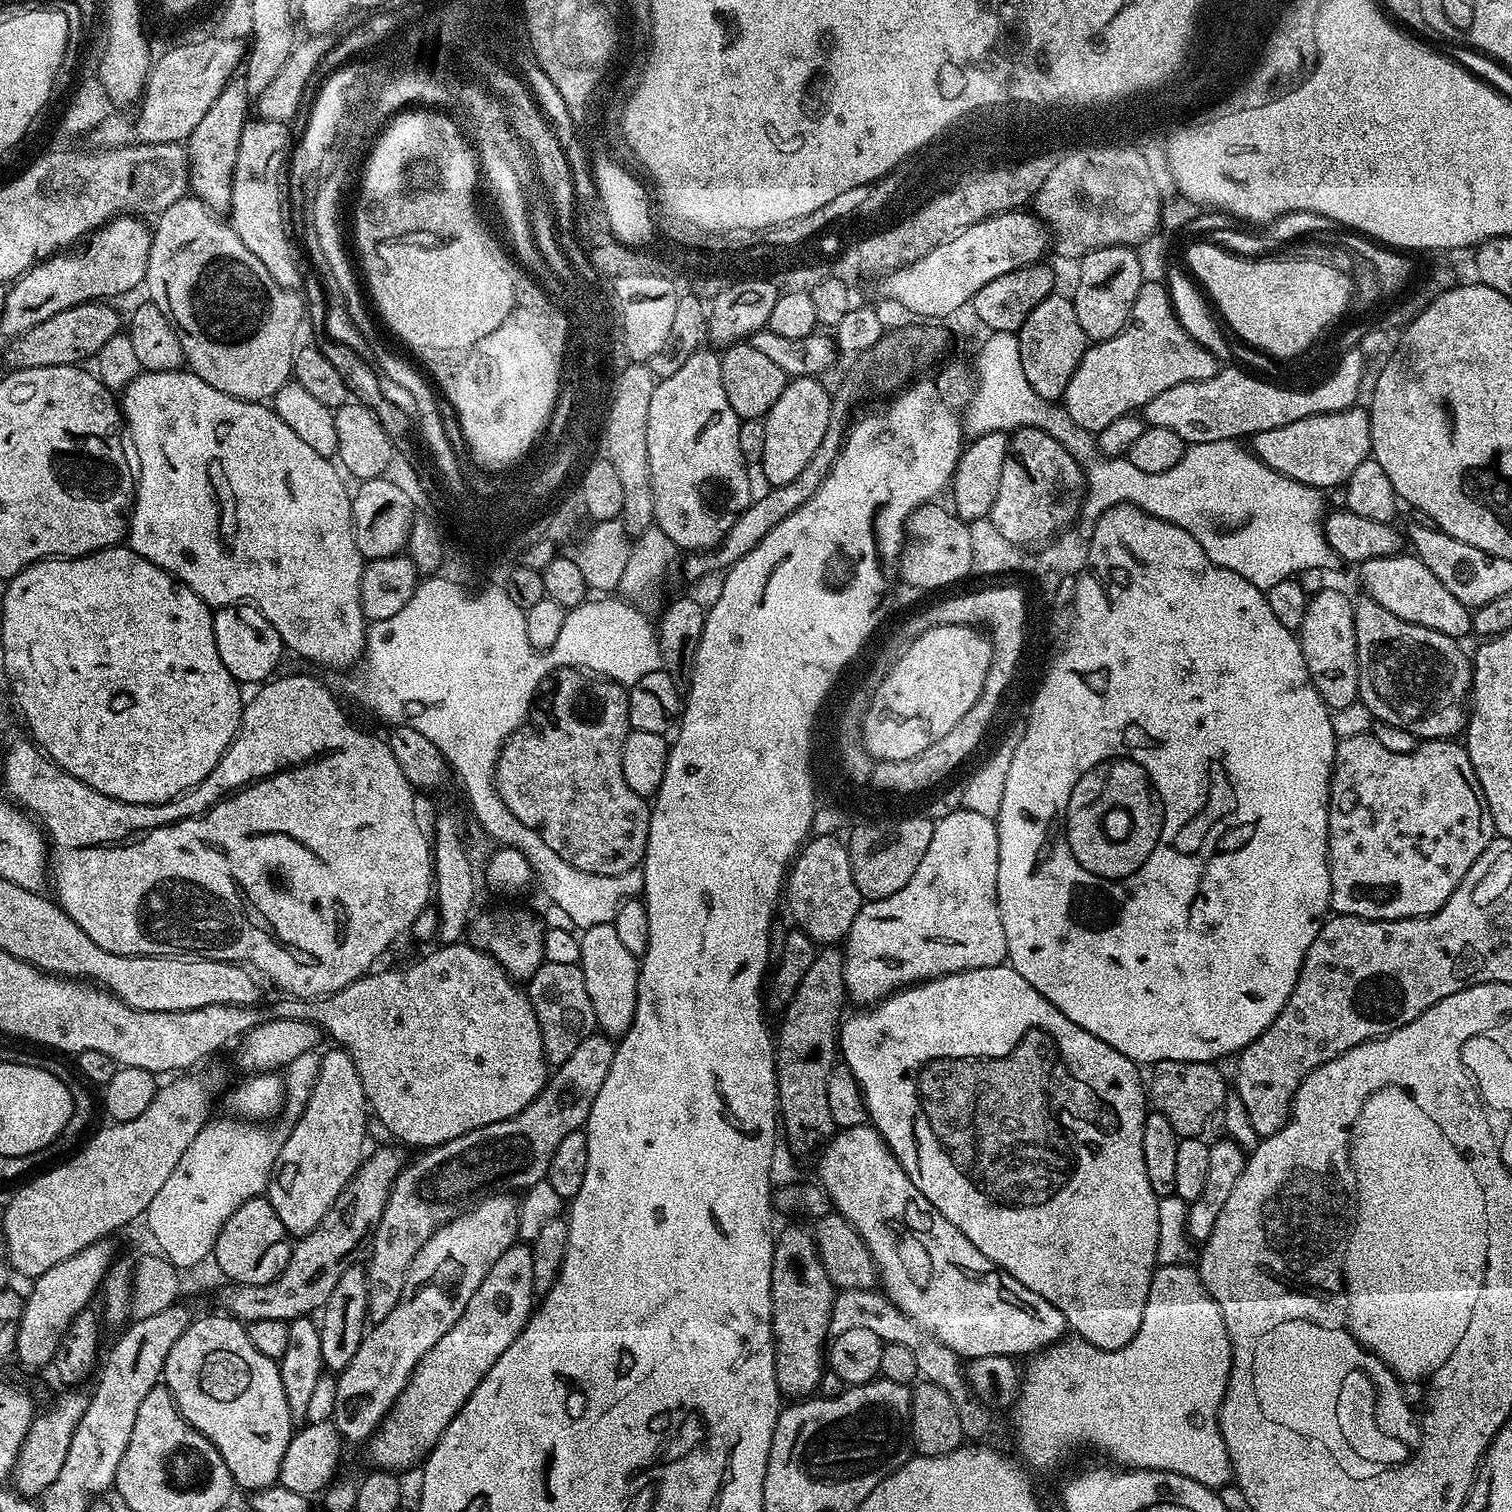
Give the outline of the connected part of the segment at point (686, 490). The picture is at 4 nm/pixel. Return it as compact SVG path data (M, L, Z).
M708 346L700 347L697 352L690 354L690 359L675 374L670 374L670 378L659 381L654 390L654 398L650 398L650 414L646 414L646 449L649 455L649 476L653 490L654 524L655 527L663 530L666 538L673 540L677 549L688 552L703 552L713 548L718 542L722 542L726 530L730 530L730 526L734 526L734 522L738 522L738 514L742 514L742 510L746 510L746 506L753 501L748 481L748 465L742 458L742 450L738 450L738 430L741 419L734 414L734 410L726 398L726 389L722 386L720 356L712 353L711 350L713 351Z

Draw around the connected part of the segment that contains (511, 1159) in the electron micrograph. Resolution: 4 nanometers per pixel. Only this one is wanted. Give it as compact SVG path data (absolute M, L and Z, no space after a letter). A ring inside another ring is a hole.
M599 1030L593 1032L580 1043L574 1054L570 1054L568 1061L559 1065L549 1075L544 1089L538 1094L538 1098L534 1098L534 1102L530 1102L530 1106L526 1106L526 1110L522 1110L514 1118L506 1118L502 1122L470 1130L470 1134L439 1144L438 1147L417 1155L420 1157L413 1164L411 1161L402 1169L394 1182L391 1194L388 1195L386 1210L370 1240L372 1261L367 1261L366 1271L368 1314L373 1321L384 1320L390 1314L390 1310L398 1304L411 1263L422 1246L440 1227L467 1212L491 1192L516 1194L547 1177L550 1158L554 1150L558 1150L558 1142L562 1142L566 1134L579 1132L587 1125L590 1106L594 1106L594 1098L598 1098L598 1090L602 1090L602 1082L606 1082L606 1074L610 1071L610 1062L614 1062L615 1053L616 1044L613 1037L605 1036Z

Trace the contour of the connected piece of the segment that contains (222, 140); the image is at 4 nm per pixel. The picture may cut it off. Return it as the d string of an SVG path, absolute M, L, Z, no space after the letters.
M233 78L228 85L210 102L210 110L202 114L202 122L194 126L194 130L188 135L186 151L188 153L188 183L191 195L198 197L206 207L211 208L217 214L224 214L232 207L232 179L234 178L234 166L238 158L238 146L242 142L242 130L250 119L250 97L246 90L246 82L243 78Z

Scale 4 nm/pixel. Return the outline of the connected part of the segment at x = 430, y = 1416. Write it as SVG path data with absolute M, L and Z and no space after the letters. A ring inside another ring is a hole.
M527 1243L511 1244L494 1262L490 1274L482 1280L474 1296L462 1311L461 1317L434 1342L430 1351L421 1358L402 1394L396 1399L384 1421L367 1441L368 1456L377 1469L395 1474L403 1468L421 1463L442 1438L446 1426L462 1410L466 1398L474 1394L478 1382L486 1378L490 1366L510 1350L514 1338L522 1334L529 1316L534 1311L534 1282L532 1250Z

